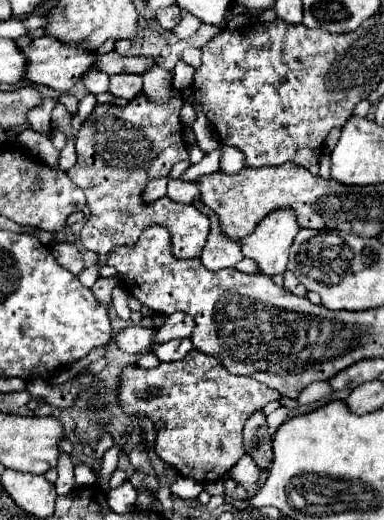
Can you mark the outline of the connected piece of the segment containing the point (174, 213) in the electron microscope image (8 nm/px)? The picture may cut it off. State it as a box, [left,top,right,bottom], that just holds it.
[67,90,209,258]

